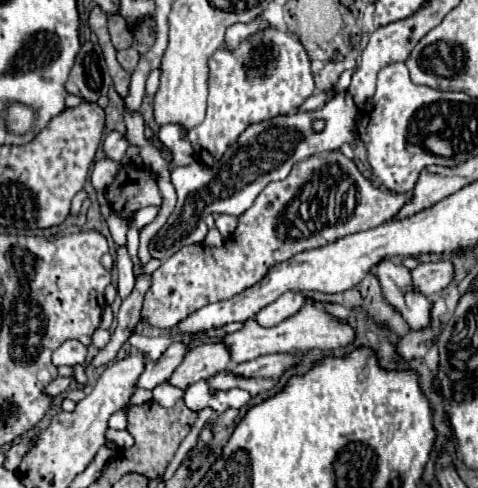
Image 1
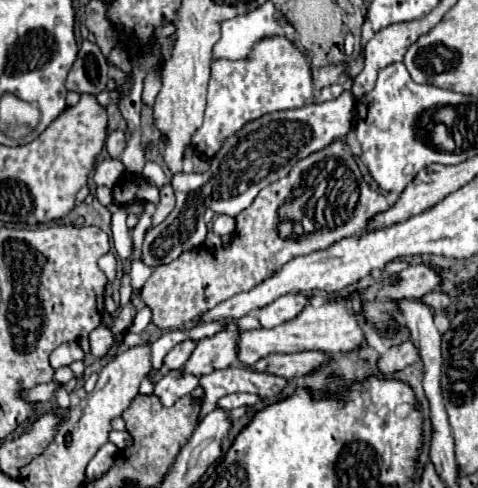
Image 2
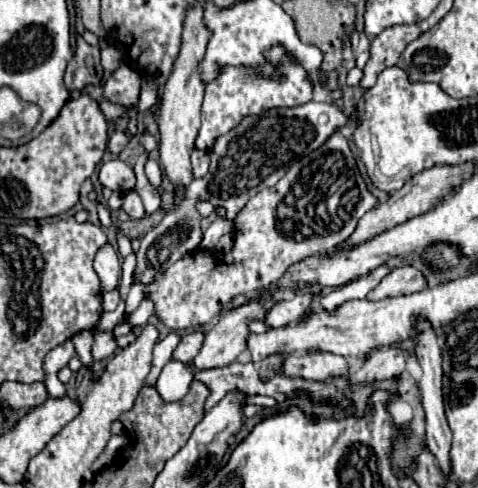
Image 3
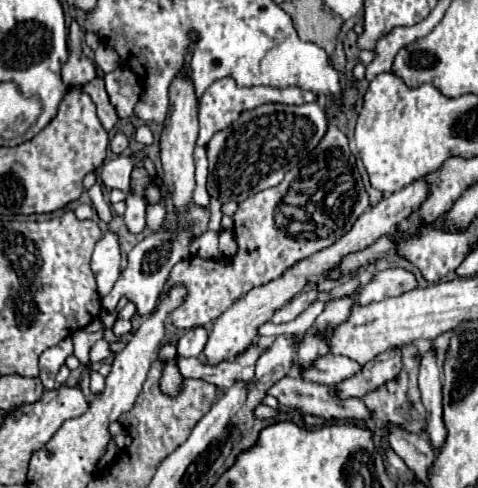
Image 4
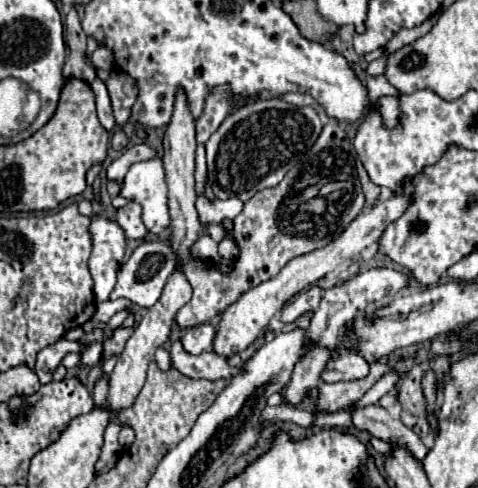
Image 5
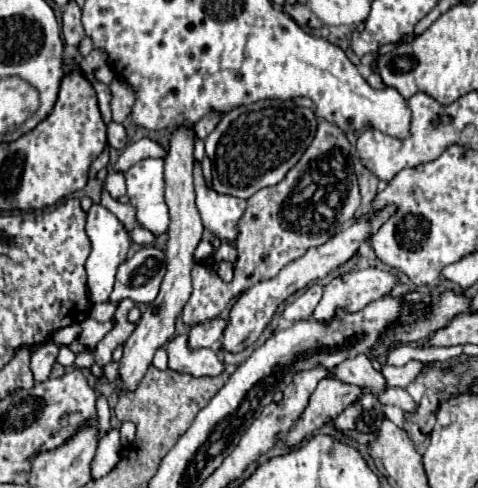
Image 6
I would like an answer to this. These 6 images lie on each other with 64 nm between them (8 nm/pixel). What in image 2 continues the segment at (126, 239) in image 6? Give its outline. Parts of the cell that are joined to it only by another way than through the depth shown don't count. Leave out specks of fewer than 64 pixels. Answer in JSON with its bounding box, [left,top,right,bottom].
[98,254,116,282]

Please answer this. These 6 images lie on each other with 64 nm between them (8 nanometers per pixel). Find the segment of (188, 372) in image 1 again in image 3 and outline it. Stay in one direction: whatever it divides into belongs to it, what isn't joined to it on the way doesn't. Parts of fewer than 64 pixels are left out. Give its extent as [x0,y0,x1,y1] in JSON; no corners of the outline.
[190,296,276,372]

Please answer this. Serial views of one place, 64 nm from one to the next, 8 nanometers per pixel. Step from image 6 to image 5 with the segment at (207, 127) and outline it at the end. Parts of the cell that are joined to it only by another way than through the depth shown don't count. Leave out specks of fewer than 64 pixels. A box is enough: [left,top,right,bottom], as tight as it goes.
[196,84,260,144]

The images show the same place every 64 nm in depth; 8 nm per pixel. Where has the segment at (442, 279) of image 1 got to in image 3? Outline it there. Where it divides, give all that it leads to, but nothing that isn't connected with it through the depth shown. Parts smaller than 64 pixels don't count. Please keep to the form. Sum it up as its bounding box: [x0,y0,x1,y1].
[368,266,426,300]

